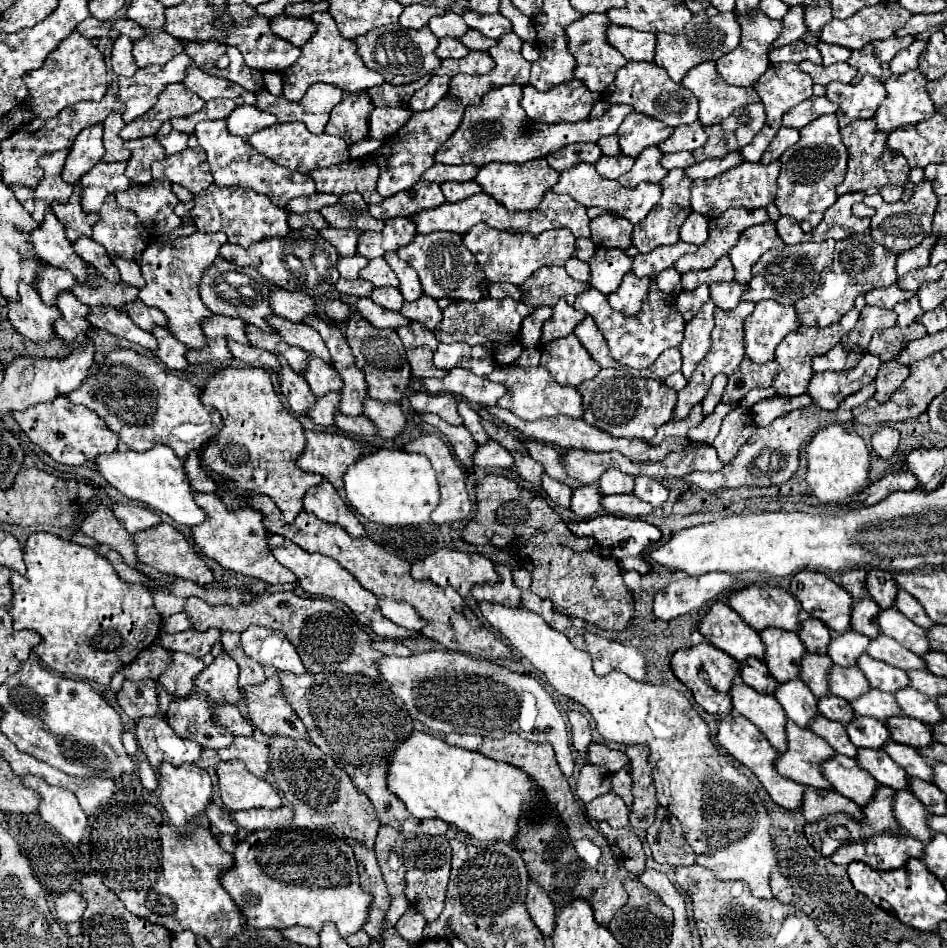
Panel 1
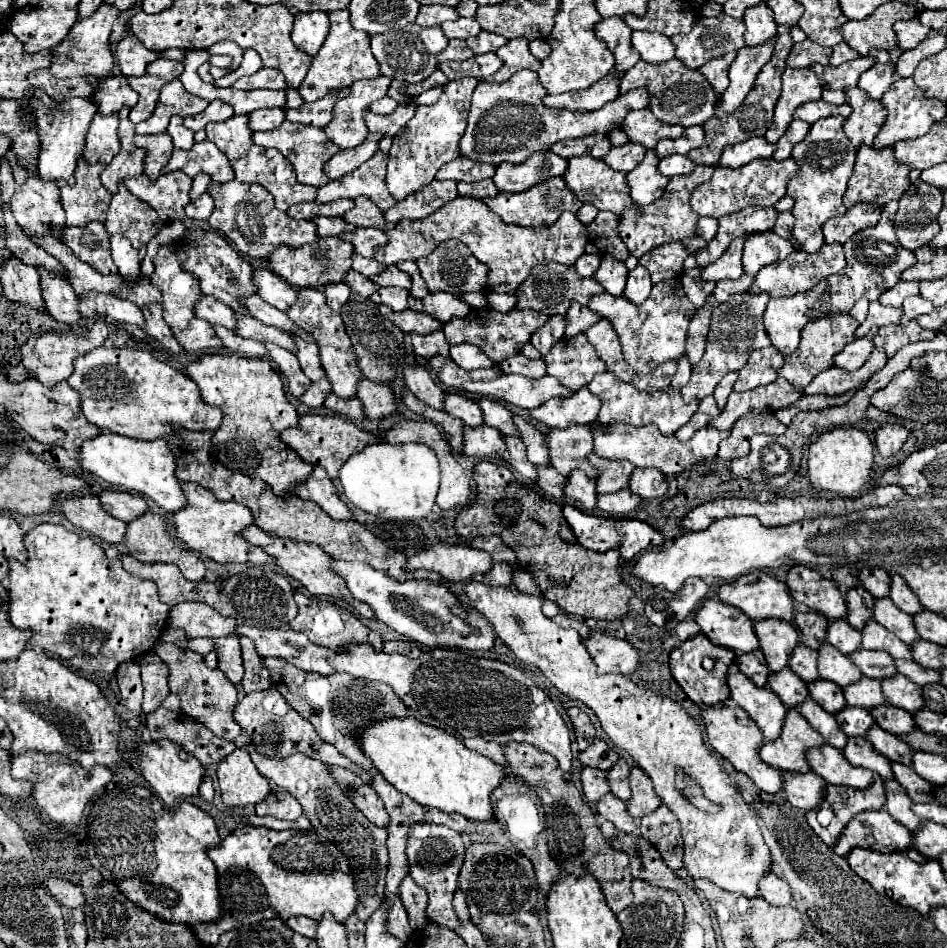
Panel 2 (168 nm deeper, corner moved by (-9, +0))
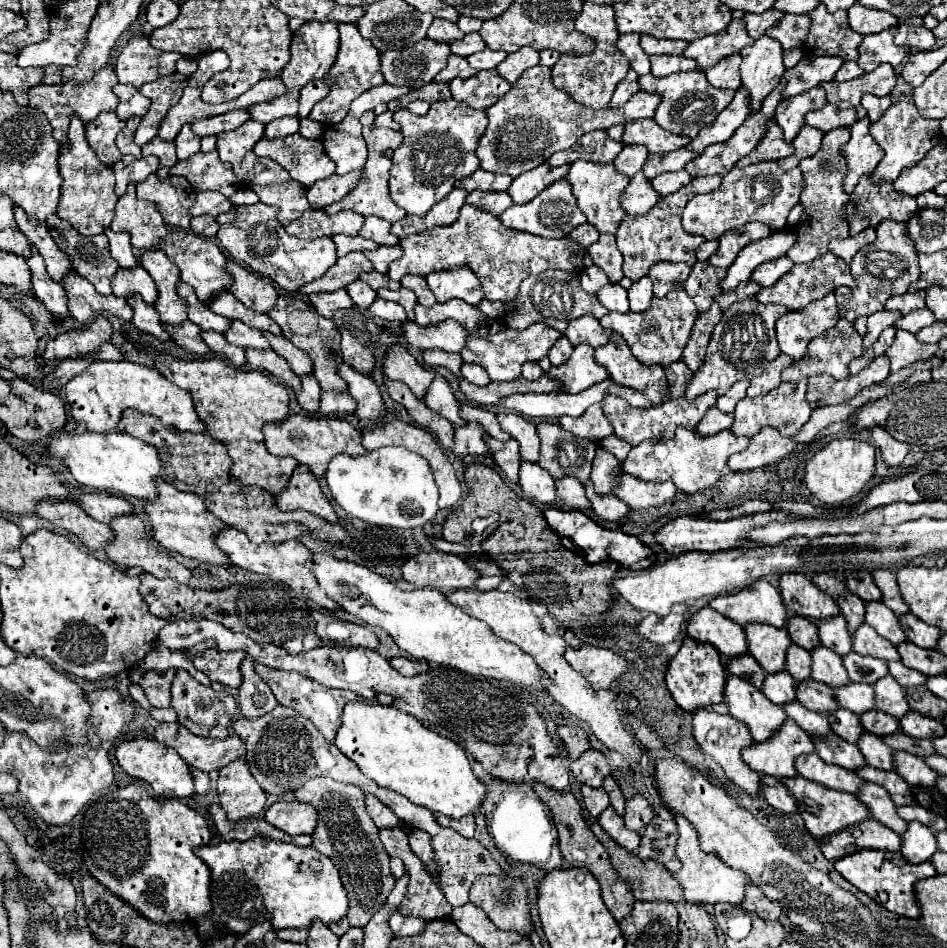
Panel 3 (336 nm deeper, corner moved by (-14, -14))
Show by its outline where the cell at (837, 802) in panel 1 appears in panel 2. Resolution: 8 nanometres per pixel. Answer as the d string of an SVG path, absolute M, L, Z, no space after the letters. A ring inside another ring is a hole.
M783 772L783 792L787 800L801 810L815 810L825 800L825 786L827 782L821 780L819 774L787 774Z

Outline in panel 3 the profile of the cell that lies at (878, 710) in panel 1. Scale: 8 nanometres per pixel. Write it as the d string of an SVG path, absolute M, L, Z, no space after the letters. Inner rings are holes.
M850 682L846 686L834 688L834 698L840 708L848 708L854 714L862 714L874 708L874 688L870 684Z

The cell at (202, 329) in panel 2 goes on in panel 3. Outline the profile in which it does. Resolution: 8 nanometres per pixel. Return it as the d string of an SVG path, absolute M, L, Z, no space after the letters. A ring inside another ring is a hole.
M184 320L182 324L178 326L170 326L170 324L164 324L166 332L170 334L170 338L174 338L174 342L178 346L182 346L184 350L188 350L190 354L206 354L208 348L204 344L204 340L200 338L200 328L188 320Z

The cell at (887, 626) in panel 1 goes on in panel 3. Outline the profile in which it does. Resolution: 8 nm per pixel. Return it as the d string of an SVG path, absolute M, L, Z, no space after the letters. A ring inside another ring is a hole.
M868 602L864 618L866 624L870 624L880 636L890 640L894 646L906 640L906 634L898 624L898 616L890 612L890 608L886 608L882 602Z

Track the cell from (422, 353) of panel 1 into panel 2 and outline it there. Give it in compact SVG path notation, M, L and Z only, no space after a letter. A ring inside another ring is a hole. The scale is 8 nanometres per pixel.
M433 356L427 362L447 388L459 388L465 382L489 380L489 378L495 378L497 374L501 374L501 370L497 370L497 368L491 368L491 370L463 370L451 358L443 358L443 356Z

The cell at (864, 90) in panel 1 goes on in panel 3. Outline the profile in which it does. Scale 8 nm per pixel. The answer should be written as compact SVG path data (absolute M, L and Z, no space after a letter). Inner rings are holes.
M868 118L854 122L850 126L850 132L852 132L850 142L840 148L840 154L848 162L848 172L842 180L846 194L852 194L858 180L862 176L870 176L878 166L878 160L882 160L882 148L874 144L874 138L870 136L868 126L870 126Z

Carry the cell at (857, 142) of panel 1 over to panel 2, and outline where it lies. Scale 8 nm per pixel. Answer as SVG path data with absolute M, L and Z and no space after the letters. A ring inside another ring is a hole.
M861 144L857 150L857 160L855 160L855 170L853 176L849 178L849 188L845 192L843 204L845 208L851 208L857 202L875 202L875 204L887 204L891 200L899 200L905 190L909 188L909 166L897 162L893 148L873 148L867 144Z

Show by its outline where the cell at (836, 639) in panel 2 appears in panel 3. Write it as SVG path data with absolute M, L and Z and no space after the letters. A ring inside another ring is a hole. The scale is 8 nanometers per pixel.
M842 614L818 622L818 636L822 638L822 646L834 650L840 656L846 656L852 650L850 634L846 630L846 620Z

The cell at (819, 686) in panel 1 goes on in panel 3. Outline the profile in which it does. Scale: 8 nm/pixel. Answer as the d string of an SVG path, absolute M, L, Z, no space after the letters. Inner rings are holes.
M790 644L788 652L786 652L786 664L784 666L796 682L808 680L810 678L810 652L802 650L796 644Z

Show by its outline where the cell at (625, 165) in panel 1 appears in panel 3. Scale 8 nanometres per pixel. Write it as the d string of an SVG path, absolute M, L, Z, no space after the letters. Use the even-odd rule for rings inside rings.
M624 146L624 150L614 160L614 166L618 168L618 172L626 176L634 176L636 172L642 170L646 158L648 158L648 150L644 146Z

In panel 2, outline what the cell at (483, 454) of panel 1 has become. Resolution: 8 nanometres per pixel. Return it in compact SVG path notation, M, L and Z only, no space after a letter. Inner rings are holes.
M465 426L465 456L475 456L479 460L485 458L503 458L505 454L505 442L501 432L493 430L491 426L479 426L477 430L471 430Z

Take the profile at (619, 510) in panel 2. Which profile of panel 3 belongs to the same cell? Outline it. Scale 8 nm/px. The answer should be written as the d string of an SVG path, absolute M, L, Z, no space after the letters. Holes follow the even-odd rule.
M590 480L584 484L584 488L586 488L588 500L592 502L592 510L602 520L606 520L606 522L620 522L628 514L630 508L626 504L622 504L622 500L618 500L614 494L604 494L604 496L596 494Z

